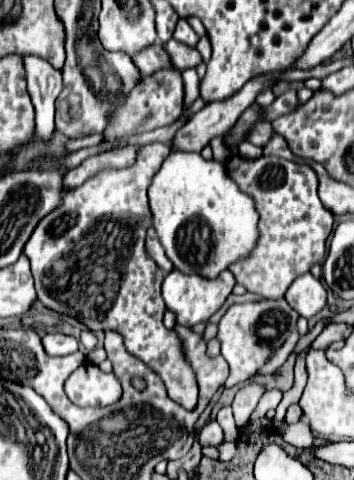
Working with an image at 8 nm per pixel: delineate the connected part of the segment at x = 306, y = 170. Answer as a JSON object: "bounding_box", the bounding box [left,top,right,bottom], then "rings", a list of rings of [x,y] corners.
{"bounding_box":[226,154,332,300],"rings":[[[232,154],[226,162],[226,170],[238,188],[254,198],[260,216],[258,248],[254,248],[246,260],[230,264],[228,270],[248,292],[278,300],[286,294],[294,278],[306,274],[310,266],[322,262],[326,254],[326,240],[332,232],[332,214],[318,198],[318,178],[310,172],[310,166],[294,164],[278,156],[246,160],[244,156]]]}

